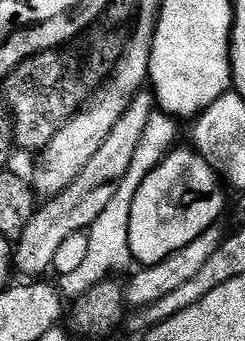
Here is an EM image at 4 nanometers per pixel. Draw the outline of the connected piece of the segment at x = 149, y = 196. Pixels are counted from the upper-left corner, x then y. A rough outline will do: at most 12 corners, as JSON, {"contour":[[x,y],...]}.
{"contour":[[172,147],[129,206],[143,266],[220,219],[224,188],[198,152]]}

